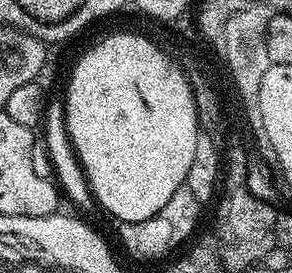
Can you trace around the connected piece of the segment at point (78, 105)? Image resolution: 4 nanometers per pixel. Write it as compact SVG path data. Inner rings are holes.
M114 33L75 63L64 96L66 129L94 200L122 223L146 221L156 215L174 192L185 186L195 154L199 125L193 91L182 69L165 55L138 33Z

